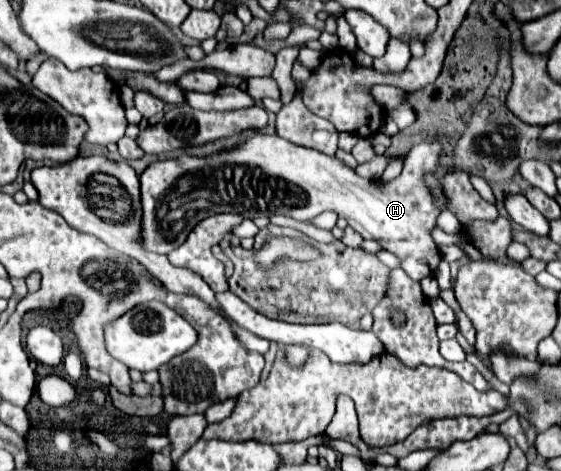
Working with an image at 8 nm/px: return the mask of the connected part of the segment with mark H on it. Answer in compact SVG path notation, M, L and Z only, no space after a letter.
M257 133L239 147L213 155L213 157L189 157L181 155L177 159L167 159L167 161L157 161L149 165L143 175L141 175L141 205L143 205L143 223L141 223L141 233L139 233L139 243L151 251L151 253L161 253L167 255L175 247L179 247L191 229L203 221L205 217L211 217L215 213L241 213L247 219L257 219L257 217L269 217L275 213L289 215L293 219L301 221L311 221L323 211L335 211L339 217L347 219L347 223L363 235L363 239L373 239L379 241L387 251L397 255L401 259L403 271L413 277L415 281L421 281L427 275L433 275L437 271L437 265L441 261L439 249L431 237L431 231L437 227L437 217L443 211L441 205L435 203L435 197L431 195L431 187L425 183L425 175L437 175L439 185L445 195L445 205L449 211L453 211L463 225L469 225L473 221L495 221L497 219L497 209L493 203L485 201L471 185L469 175L465 171L449 171L441 169L441 143L419 143L415 145L407 155L405 155L405 167L403 173L397 179L391 181L371 181L355 173L353 167L345 165L337 157L323 155L315 149L299 147L293 145L277 135L265 135Z

